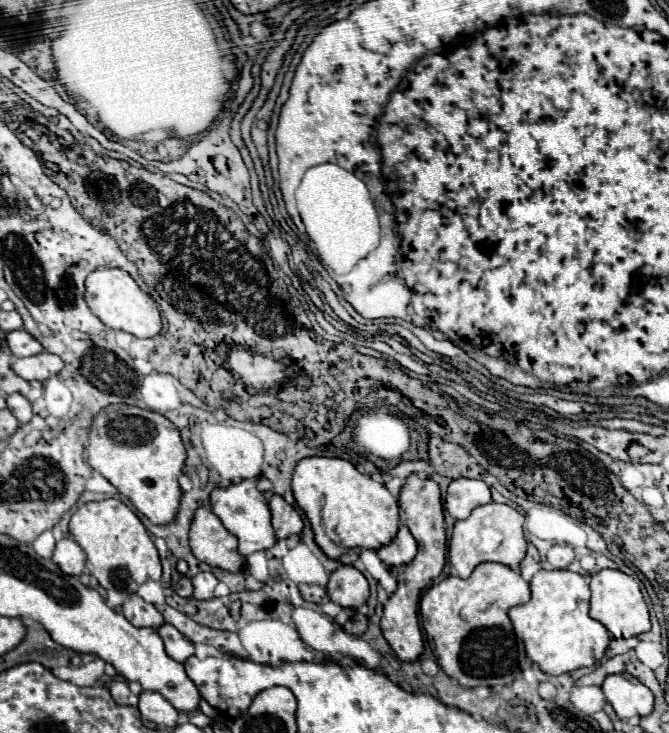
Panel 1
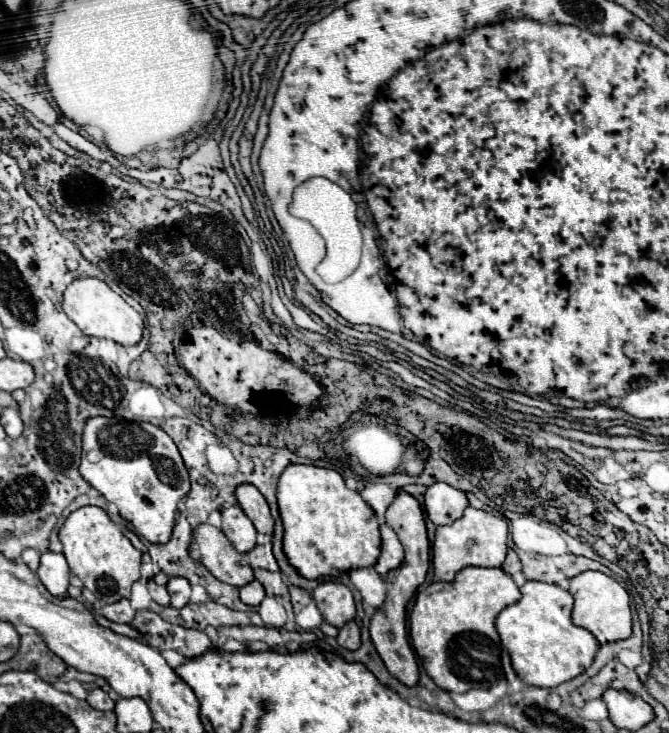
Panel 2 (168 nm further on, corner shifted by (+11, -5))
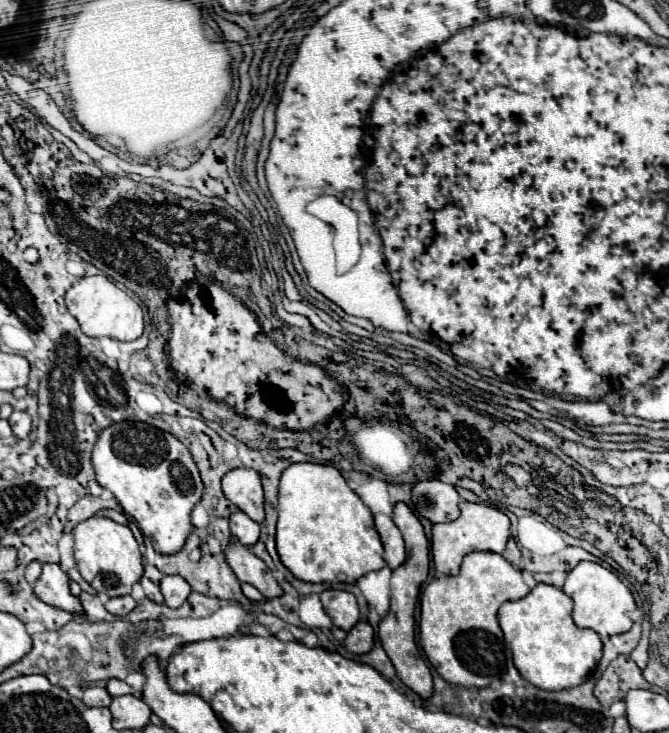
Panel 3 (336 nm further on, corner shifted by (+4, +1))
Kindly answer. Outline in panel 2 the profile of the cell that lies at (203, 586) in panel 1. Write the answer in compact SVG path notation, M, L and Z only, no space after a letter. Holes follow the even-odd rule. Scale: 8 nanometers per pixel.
M169 578L167 592L171 596L171 606L173 608L183 608L189 602L191 586L189 586L189 582L185 578Z

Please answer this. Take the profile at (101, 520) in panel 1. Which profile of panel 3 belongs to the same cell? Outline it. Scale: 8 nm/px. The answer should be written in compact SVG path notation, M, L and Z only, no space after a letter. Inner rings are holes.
M92 516L84 522L78 522L72 530L74 534L74 560L76 566L86 582L90 582L96 592L104 592L110 598L112 596L124 596L130 594L132 584L142 578L144 572L144 560L140 546L128 526L116 524L110 518L104 516Z

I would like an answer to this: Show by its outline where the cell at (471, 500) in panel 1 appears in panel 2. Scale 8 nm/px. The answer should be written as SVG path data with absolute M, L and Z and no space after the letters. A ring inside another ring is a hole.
M433 484L425 490L425 512L435 526L451 524L461 518L463 510L469 506L465 492L449 486L449 484Z

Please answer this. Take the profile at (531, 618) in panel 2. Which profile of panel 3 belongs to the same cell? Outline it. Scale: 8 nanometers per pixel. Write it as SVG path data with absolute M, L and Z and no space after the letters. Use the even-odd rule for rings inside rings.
M536 584L524 598L504 602L498 622L511 649L514 666L542 690L564 690L578 686L602 658L602 640L590 628L578 628L572 620L572 598L558 586Z

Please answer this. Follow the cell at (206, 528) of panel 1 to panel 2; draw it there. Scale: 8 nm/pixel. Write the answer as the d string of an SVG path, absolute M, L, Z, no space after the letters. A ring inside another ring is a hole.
M201 524L195 530L191 556L225 584L241 588L255 580L253 568L247 564L245 556L233 548L231 540L219 528L209 524Z

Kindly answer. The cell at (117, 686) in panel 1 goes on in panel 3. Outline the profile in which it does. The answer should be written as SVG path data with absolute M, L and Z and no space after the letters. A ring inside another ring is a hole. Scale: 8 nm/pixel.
M88 686L84 690L84 698L82 702L86 706L110 706L112 696L108 694L108 690L104 686Z

